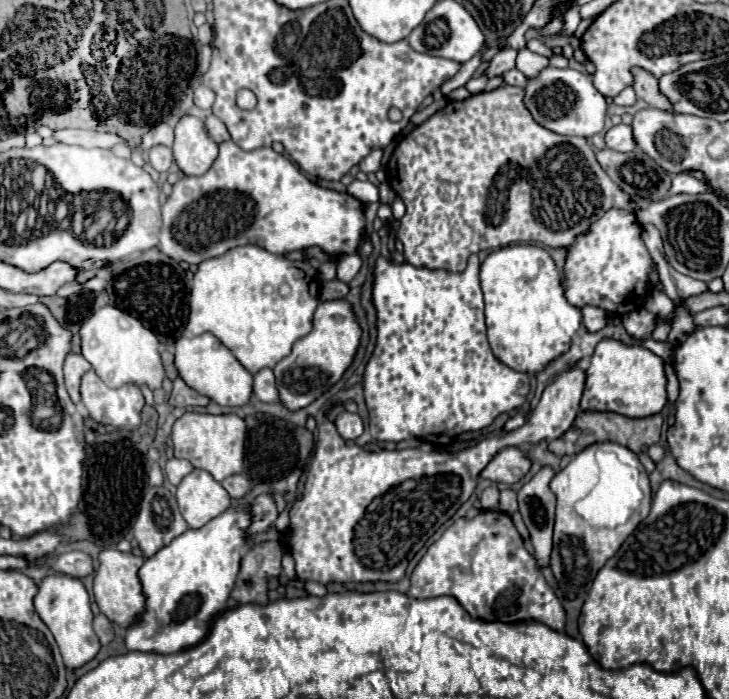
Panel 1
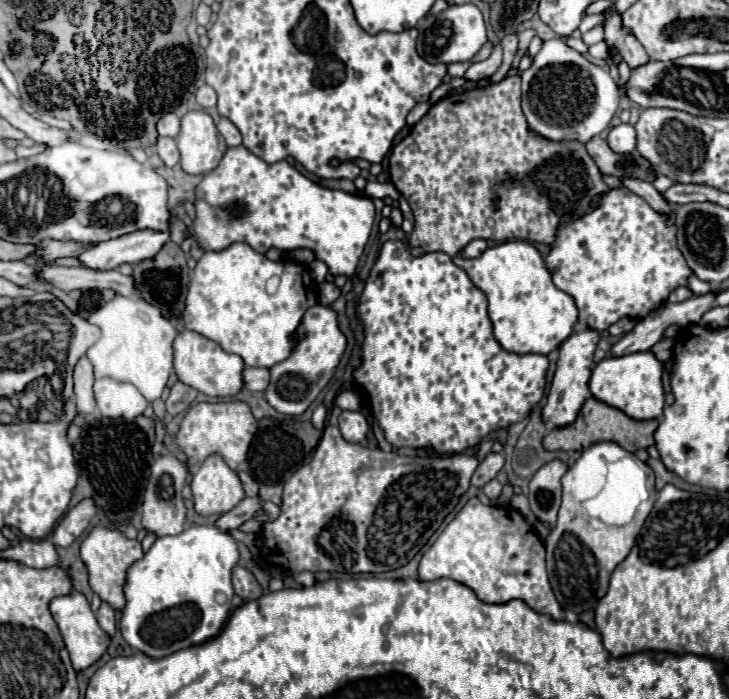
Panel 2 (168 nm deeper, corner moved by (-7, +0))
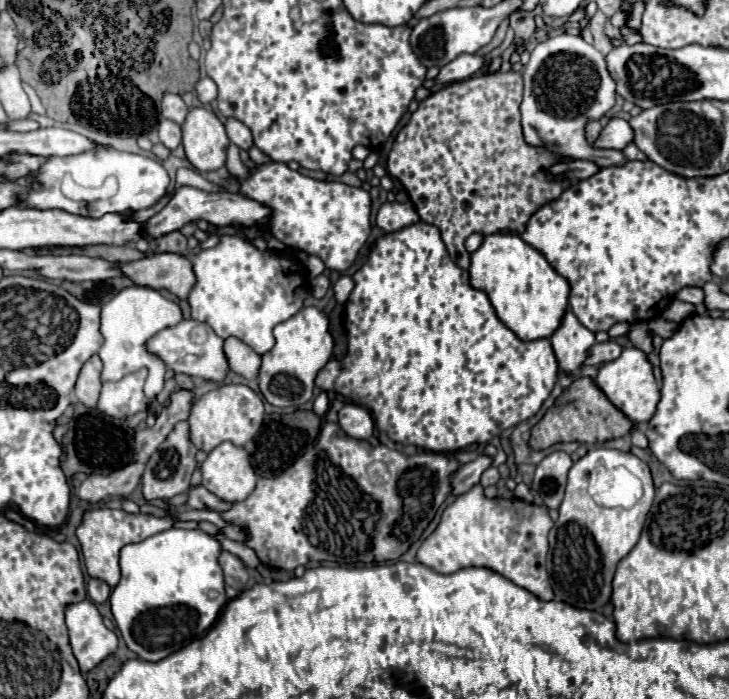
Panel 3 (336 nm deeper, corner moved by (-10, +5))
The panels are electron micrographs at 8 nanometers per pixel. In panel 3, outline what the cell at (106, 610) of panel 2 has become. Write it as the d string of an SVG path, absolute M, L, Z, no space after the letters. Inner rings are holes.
M90 580L88 582L88 596L90 596L90 600L94 600L96 604L104 604L104 602L108 602L108 598L110 598L110 586L106 584L106 582L102 582L102 580Z

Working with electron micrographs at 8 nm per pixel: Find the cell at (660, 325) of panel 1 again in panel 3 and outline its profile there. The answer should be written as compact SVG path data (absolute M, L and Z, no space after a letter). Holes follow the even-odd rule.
M636 322L636 324L632 324L628 336L630 336L630 342L632 342L636 348L644 350L646 354L650 354L650 352L654 350L654 346L652 346L652 334L650 334L646 322Z

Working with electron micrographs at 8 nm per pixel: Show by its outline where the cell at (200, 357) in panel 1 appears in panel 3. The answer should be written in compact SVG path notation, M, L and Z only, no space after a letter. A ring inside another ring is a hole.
M182 320L178 326L166 328L158 334L154 334L146 342L148 350L158 354L166 366L174 372L188 374L192 378L202 378L208 382L224 382L228 374L228 358L224 354L224 340L214 334L210 326L198 320Z

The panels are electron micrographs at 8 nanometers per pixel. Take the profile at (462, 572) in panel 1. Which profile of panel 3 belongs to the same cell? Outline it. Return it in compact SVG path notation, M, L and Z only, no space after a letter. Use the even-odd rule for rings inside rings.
M478 484L458 496L456 502L444 510L438 528L422 542L418 562L440 574L452 574L470 566L488 568L532 592L540 600L554 600L544 566L550 528L552 520L546 508L516 498L486 498L482 494L482 486Z

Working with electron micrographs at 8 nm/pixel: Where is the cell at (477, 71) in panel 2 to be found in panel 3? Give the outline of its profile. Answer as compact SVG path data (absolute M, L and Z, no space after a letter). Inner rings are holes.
M462 54L458 56L454 62L446 64L440 74L438 74L438 82L440 84L450 84L450 82L460 82L460 80L468 80L472 78L476 72L480 72L480 68L484 66L484 56L478 54Z

